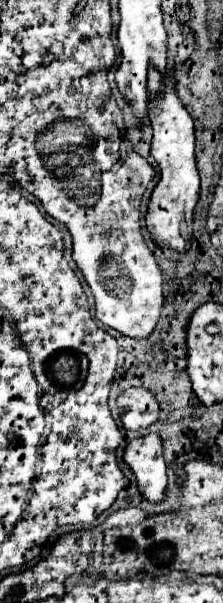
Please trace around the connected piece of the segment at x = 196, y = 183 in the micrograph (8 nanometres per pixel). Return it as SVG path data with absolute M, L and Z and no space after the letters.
M166 68L166 74L150 70L148 86L150 86L148 118L154 128L152 158L160 168L160 182L152 194L146 226L158 244L170 246L174 250L186 250L192 242L192 214L200 190L200 178L194 162L194 122L176 94L176 78L172 68Z

